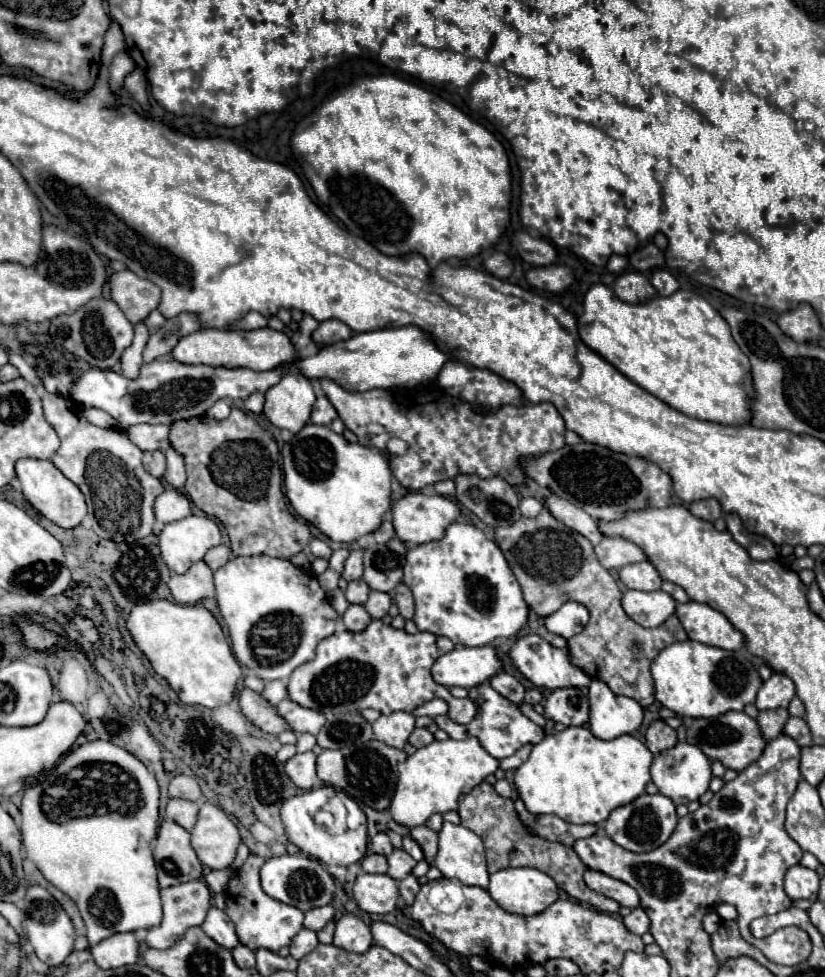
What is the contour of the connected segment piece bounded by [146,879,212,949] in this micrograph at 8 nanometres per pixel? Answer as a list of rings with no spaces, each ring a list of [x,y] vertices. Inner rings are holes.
[[[202,879],[160,889],[160,897],[162,897],[162,905],[164,905],[164,917],[162,917],[160,925],[150,927],[148,929],[148,935],[146,935],[146,945],[148,947],[154,947],[154,949],[168,949],[178,939],[182,939],[184,933],[190,927],[200,927],[204,923],[204,919],[206,919],[208,909],[212,907],[212,901],[210,901],[212,899],[212,893],[210,893],[208,885]]]

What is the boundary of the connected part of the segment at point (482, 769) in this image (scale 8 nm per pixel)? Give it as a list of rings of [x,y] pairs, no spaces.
[[[446,739],[434,741],[426,747],[416,749],[404,763],[398,767],[398,785],[388,807],[392,819],[406,827],[424,825],[430,815],[446,813],[458,809],[458,797],[472,791],[472,787],[480,785],[488,775],[492,775],[500,767],[500,761],[494,759],[488,751],[484,751],[478,739]]]

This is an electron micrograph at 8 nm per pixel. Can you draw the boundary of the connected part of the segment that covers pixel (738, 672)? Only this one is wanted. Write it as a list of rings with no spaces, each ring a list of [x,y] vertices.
[[[682,641],[666,647],[650,665],[654,699],[682,717],[712,719],[728,711],[742,711],[756,701],[762,679],[748,661],[746,651],[726,651],[698,641]]]

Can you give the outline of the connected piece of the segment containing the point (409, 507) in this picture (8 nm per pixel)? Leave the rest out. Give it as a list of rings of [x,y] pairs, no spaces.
[[[420,491],[408,493],[392,505],[392,523],[396,527],[396,535],[398,539],[404,539],[404,543],[408,545],[412,543],[420,545],[420,543],[442,539],[448,525],[452,525],[458,519],[458,515],[460,515],[460,509],[452,499],[442,495],[424,495]]]

